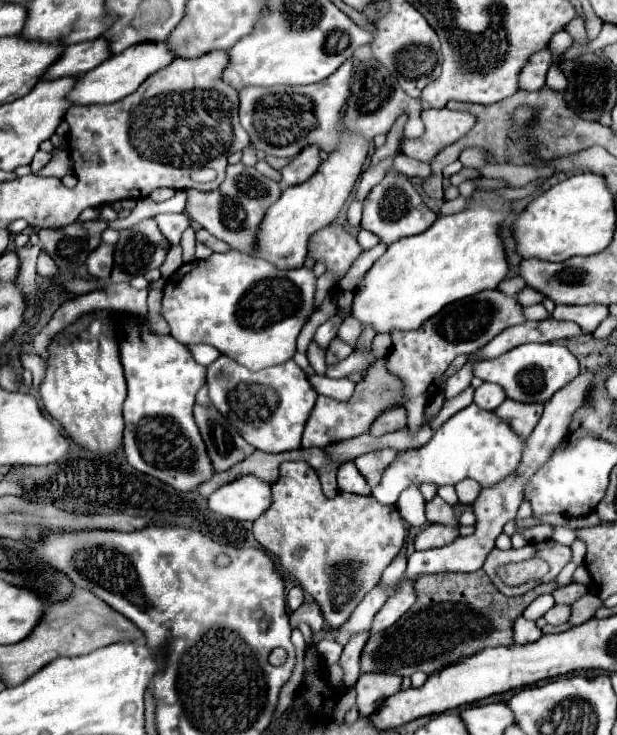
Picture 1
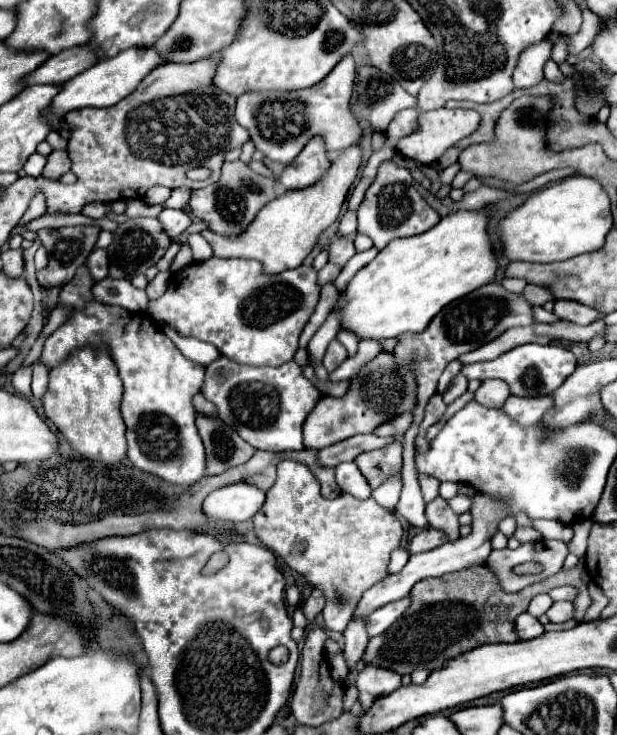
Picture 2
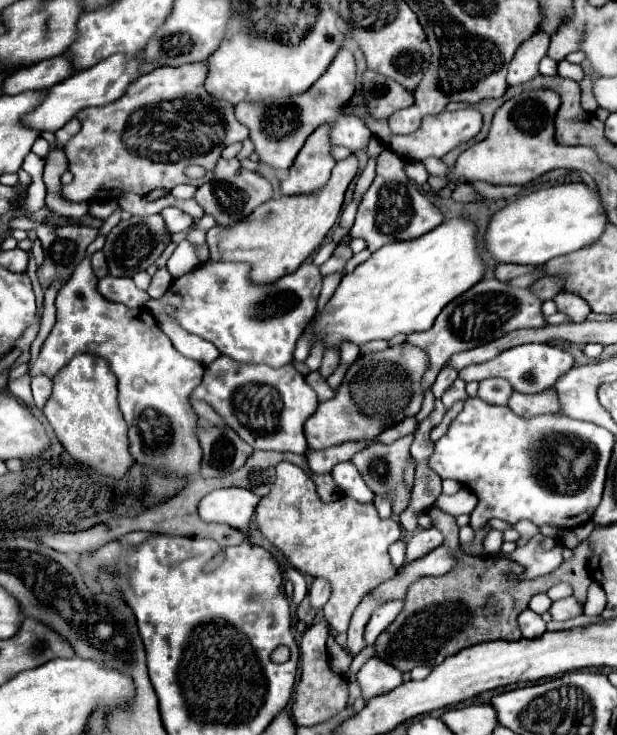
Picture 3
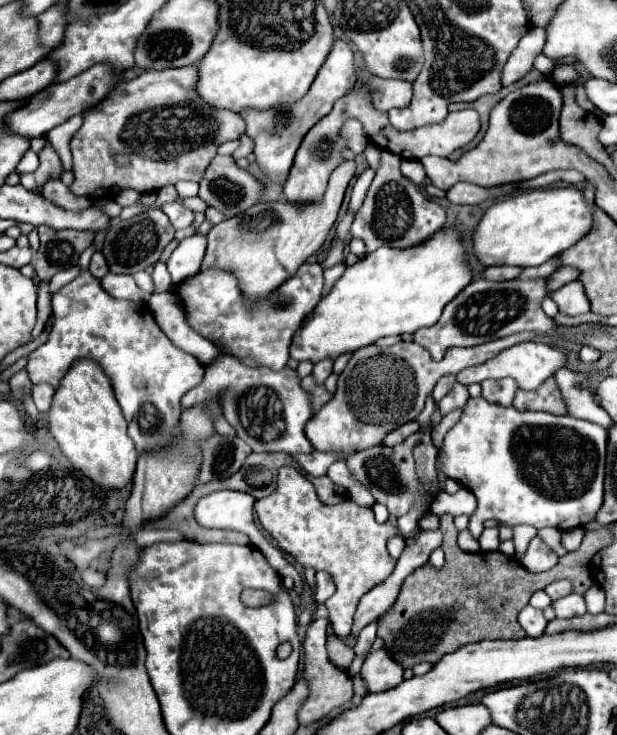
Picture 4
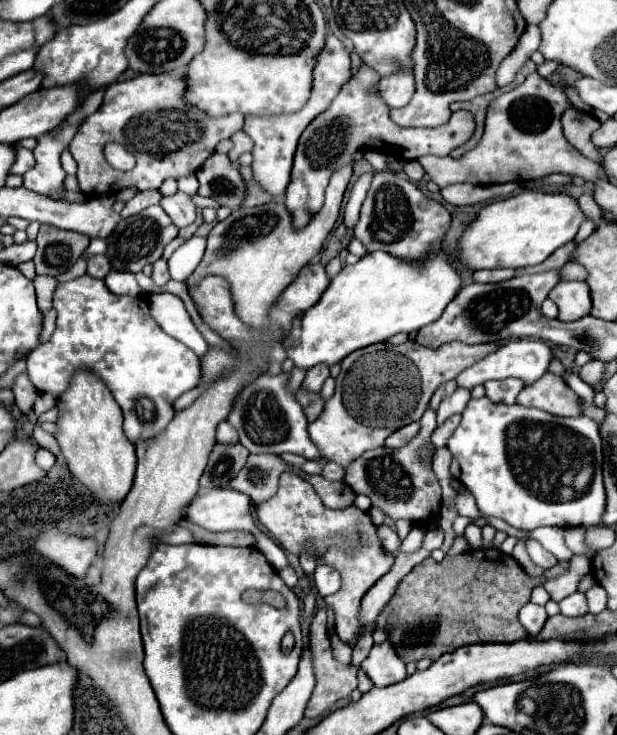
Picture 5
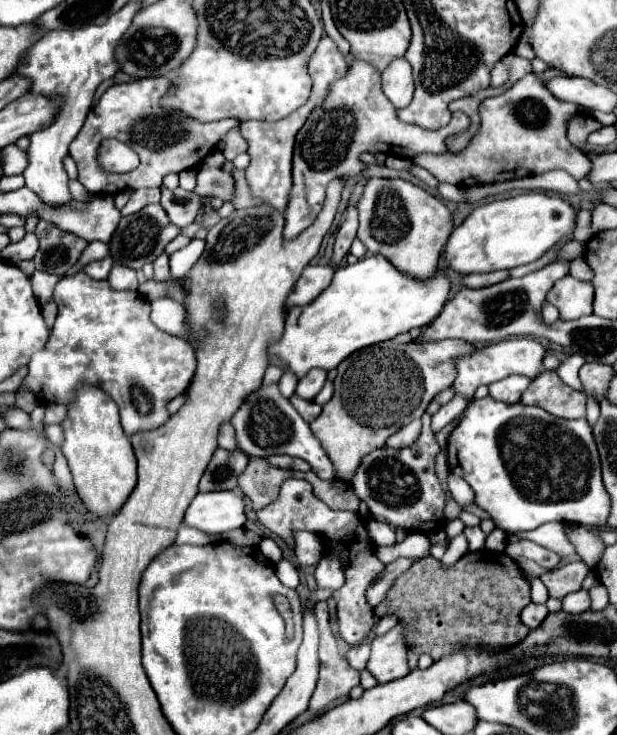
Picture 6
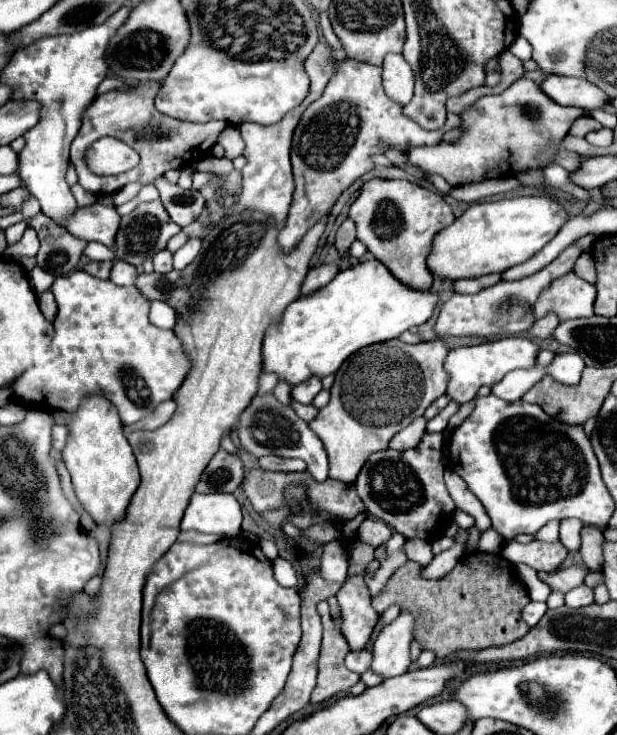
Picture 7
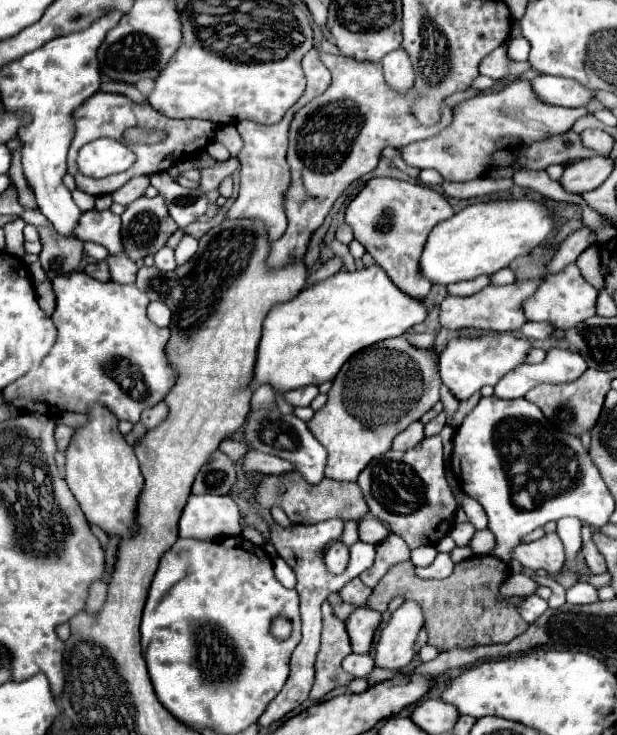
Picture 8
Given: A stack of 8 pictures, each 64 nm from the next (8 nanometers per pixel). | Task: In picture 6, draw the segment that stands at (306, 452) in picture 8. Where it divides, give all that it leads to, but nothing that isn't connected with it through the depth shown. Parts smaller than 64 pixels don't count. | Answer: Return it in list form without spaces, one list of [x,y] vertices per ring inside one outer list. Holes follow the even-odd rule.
[[[278,384],[260,386],[256,392],[248,394],[244,404],[238,408],[238,412],[232,416],[230,422],[236,428],[238,448],[244,450],[248,456],[266,458],[272,454],[288,454],[288,456],[306,460],[312,466],[312,470],[324,480],[330,480],[336,476],[332,462],[328,460],[320,442],[312,436],[310,426],[296,412],[296,408],[290,404],[290,400],[280,394]]]

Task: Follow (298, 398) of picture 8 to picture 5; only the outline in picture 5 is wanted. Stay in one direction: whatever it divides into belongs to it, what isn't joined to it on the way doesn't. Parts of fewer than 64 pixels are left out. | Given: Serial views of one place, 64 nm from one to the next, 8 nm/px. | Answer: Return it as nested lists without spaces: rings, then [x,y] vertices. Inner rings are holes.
[[[316,364],[314,368],[308,370],[308,374],[304,378],[304,386],[314,392],[320,392],[320,388],[328,376],[330,376],[330,368],[326,364]]]

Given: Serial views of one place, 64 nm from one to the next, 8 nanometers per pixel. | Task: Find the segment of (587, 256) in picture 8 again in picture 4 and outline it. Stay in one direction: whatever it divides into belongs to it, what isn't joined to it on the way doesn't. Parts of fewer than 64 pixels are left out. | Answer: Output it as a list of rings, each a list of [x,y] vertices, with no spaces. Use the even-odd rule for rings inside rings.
[[[558,268],[554,274],[550,274],[550,276],[546,278],[548,294],[552,294],[554,290],[562,288],[564,284],[568,284],[568,282],[572,282],[572,280],[576,280],[576,278],[578,278],[578,272],[576,272],[574,268]]]

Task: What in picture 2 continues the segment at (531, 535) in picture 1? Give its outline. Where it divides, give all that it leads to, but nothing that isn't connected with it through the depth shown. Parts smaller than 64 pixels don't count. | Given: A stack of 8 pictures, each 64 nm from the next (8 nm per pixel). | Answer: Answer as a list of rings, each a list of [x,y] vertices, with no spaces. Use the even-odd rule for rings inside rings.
[[[516,528],[514,536],[516,536],[520,542],[532,542],[532,540],[542,538],[542,534],[540,534],[538,530],[534,530],[534,528]]]

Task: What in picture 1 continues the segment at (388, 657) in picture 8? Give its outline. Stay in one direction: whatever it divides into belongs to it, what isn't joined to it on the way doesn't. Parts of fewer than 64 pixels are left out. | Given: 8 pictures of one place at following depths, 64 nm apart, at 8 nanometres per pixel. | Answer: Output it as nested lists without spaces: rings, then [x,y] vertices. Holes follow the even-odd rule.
[[[362,674],[356,682],[356,706],[360,710],[360,718],[372,716],[378,704],[400,690],[400,684],[402,678],[394,674]]]

